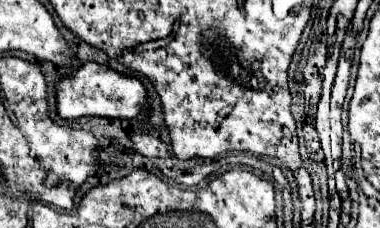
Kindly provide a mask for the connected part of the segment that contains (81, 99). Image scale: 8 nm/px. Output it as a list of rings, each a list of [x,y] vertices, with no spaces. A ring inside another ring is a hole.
[[[88,62],[82,68],[78,68],[72,76],[60,80],[56,86],[56,98],[58,98],[58,114],[62,118],[104,116],[104,118],[132,120],[138,118],[144,110],[148,110],[148,92],[136,76],[124,76],[96,62]]]

